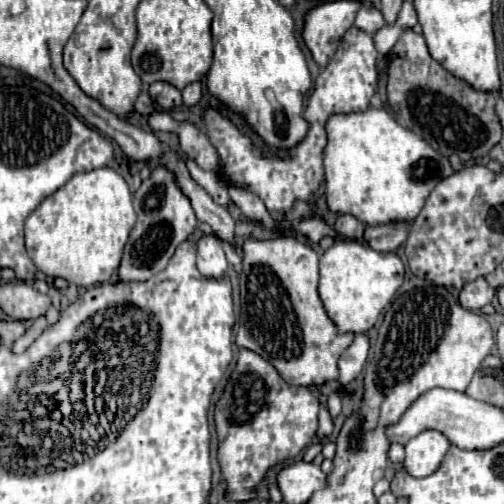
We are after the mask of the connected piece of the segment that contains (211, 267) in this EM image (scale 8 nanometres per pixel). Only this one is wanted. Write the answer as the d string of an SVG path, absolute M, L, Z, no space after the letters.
M203 235L199 239L199 251L197 251L197 269L205 277L223 277L229 263L223 253L223 247L215 235Z

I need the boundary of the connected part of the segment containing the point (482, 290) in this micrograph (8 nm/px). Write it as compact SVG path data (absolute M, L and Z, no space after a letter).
M479 277L461 289L459 301L463 307L471 311L479 311L483 305L491 303L493 297L495 297L495 289L485 281L485 277Z

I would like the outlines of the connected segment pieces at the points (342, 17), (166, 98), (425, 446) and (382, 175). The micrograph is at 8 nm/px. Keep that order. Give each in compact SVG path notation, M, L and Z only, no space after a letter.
M333 1L323 3L307 13L303 39L319 67L329 63L341 37L353 25L353 17L359 7L361 3L357 1Z
M151 83L149 95L151 95L153 101L155 101L161 109L165 109L165 111L179 109L179 107L183 105L183 101L181 101L181 91L175 89L175 87L169 85L169 83Z
M423 431L405 445L405 471L413 477L427 477L439 469L443 455L447 455L451 443L439 431Z
M369 107L367 111L361 113L331 115L327 121L327 137L329 143L325 147L325 159L323 159L327 205L333 213L353 215L363 225L393 223L395 219L413 221L419 215L431 189L453 173L447 157L437 153L427 141L417 137L413 131L399 125L397 119L385 109Z

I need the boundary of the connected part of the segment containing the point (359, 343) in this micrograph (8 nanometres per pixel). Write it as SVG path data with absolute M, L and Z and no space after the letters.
M355 335L351 347L347 347L347 351L343 351L343 355L339 357L339 383L341 385L351 383L361 373L367 361L367 355L369 355L367 335Z

